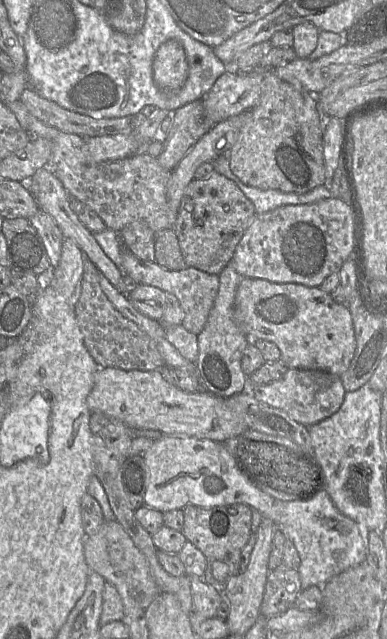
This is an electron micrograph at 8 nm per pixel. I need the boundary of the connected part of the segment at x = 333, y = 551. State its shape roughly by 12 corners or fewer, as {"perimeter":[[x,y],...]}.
{"perimeter":[[325,489],[282,501],[301,591],[366,561],[368,530]]}

